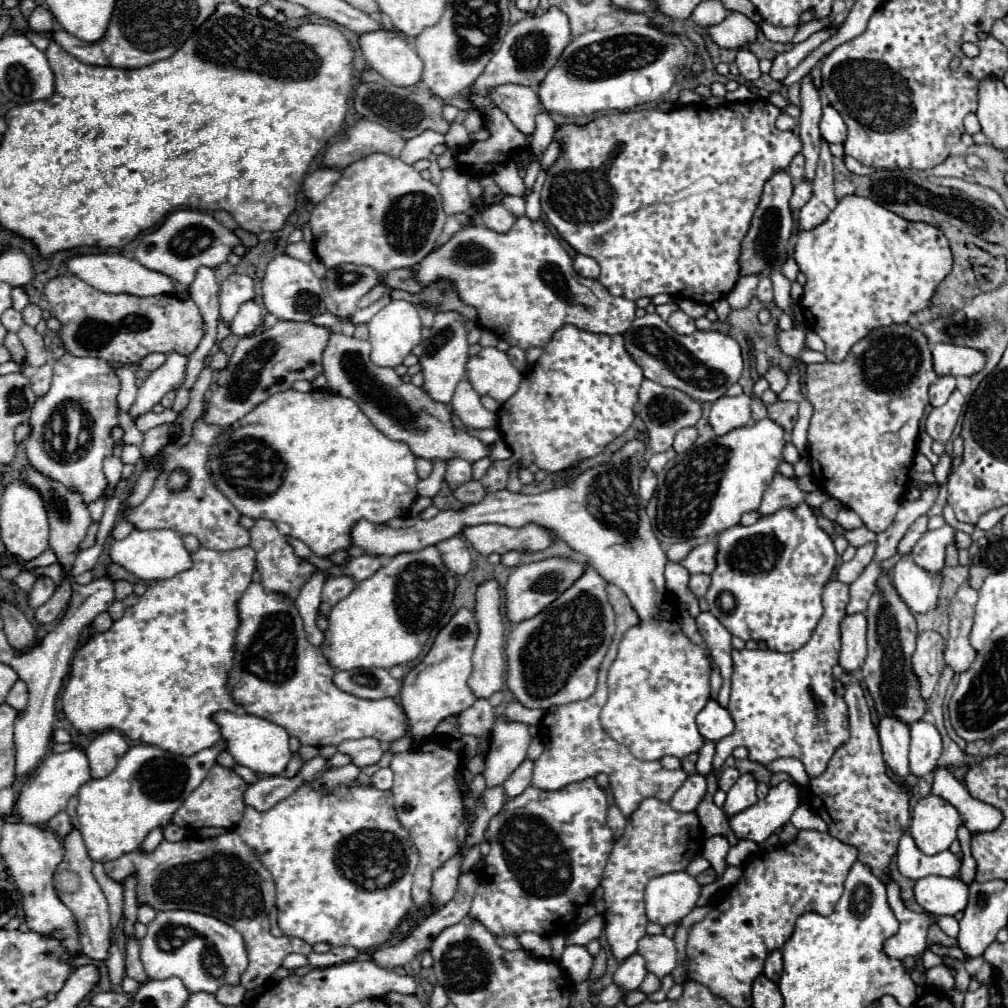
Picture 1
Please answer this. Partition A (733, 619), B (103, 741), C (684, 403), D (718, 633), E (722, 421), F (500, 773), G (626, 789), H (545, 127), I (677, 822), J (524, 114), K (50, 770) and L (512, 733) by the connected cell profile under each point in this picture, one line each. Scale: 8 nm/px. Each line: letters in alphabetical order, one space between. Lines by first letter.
A
B
C
D
E
F L
G
H
I
J
K

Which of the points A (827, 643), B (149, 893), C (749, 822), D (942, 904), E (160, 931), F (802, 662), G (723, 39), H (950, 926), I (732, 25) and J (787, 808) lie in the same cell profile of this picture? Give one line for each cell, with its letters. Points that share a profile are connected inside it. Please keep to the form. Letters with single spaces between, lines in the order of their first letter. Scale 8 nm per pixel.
A F
B
C J
D
E
G I
H

